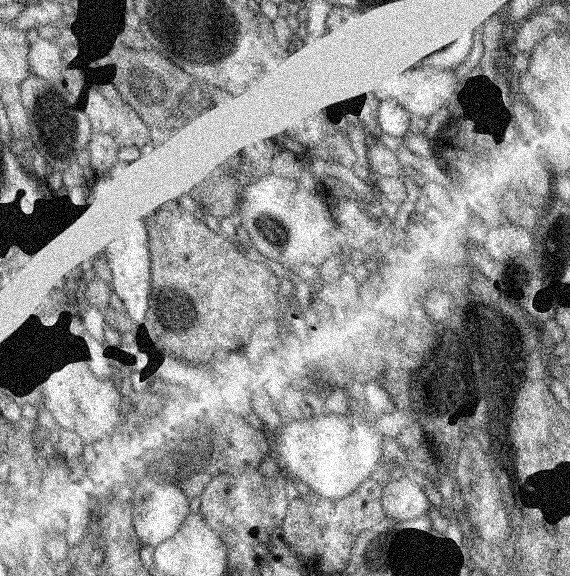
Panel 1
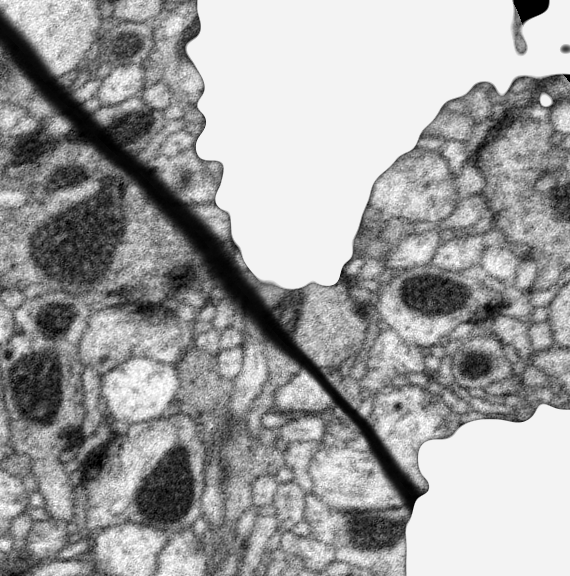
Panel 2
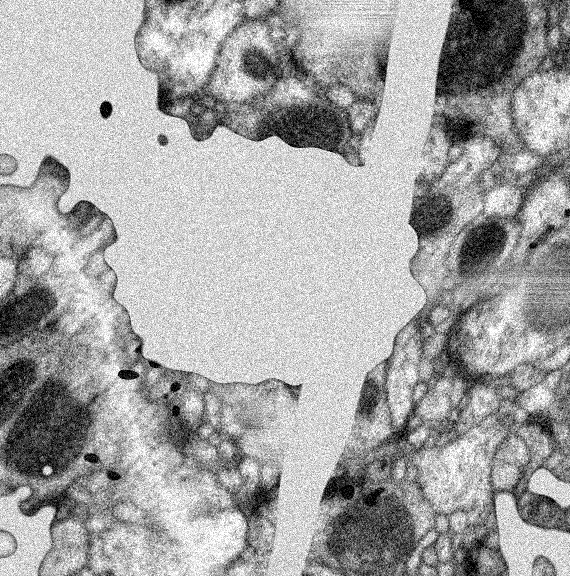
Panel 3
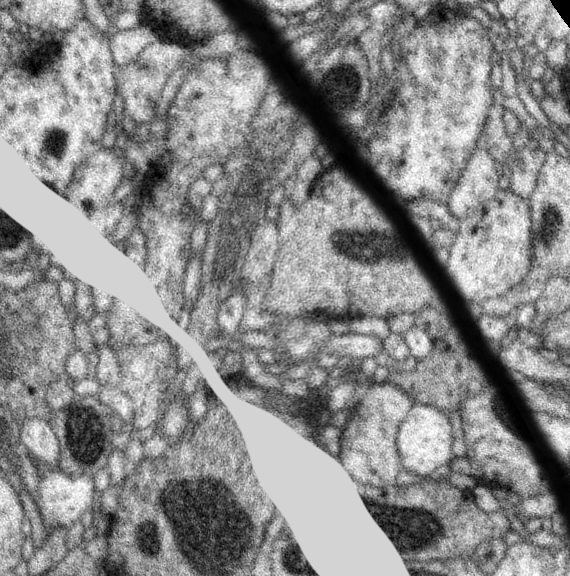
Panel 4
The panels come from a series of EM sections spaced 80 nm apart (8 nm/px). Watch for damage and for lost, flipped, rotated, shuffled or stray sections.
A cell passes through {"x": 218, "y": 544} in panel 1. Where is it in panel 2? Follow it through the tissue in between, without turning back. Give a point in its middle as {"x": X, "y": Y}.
{"x": 130, "y": 553}

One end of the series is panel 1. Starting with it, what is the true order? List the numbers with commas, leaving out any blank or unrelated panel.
1, 3, 4, 2

